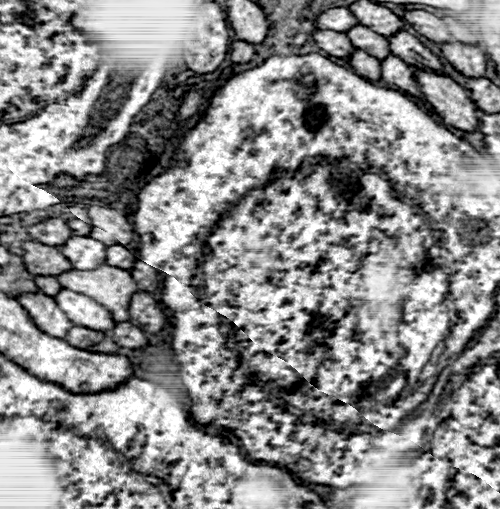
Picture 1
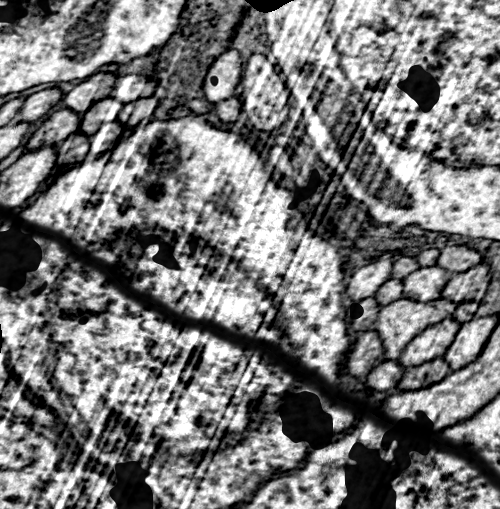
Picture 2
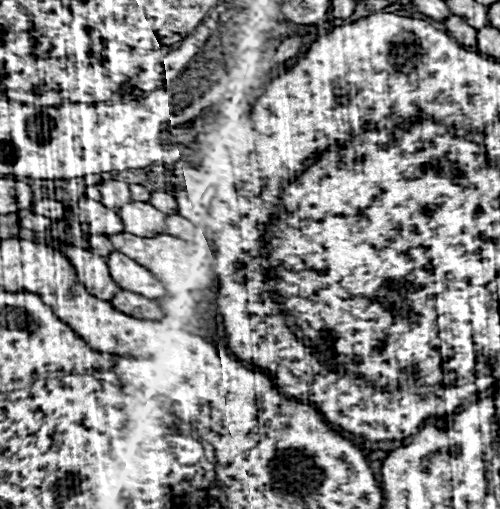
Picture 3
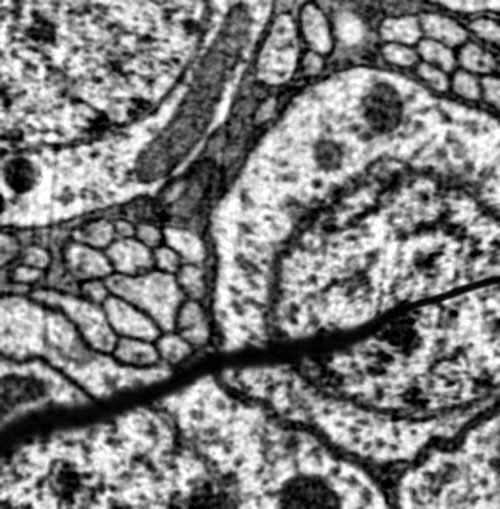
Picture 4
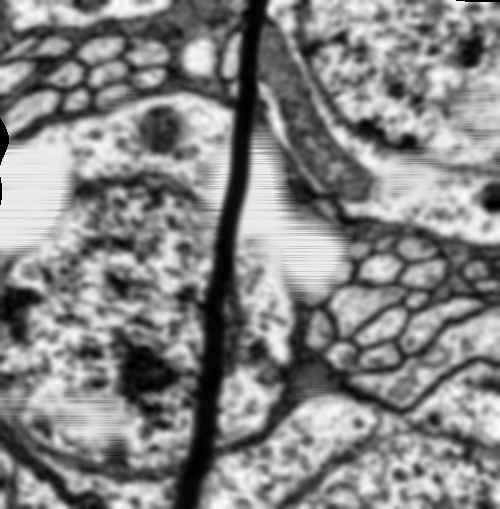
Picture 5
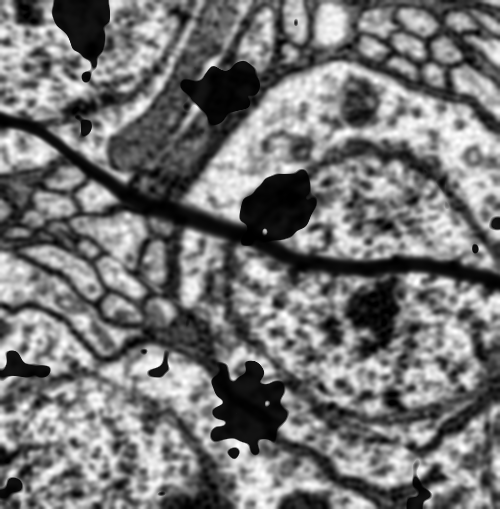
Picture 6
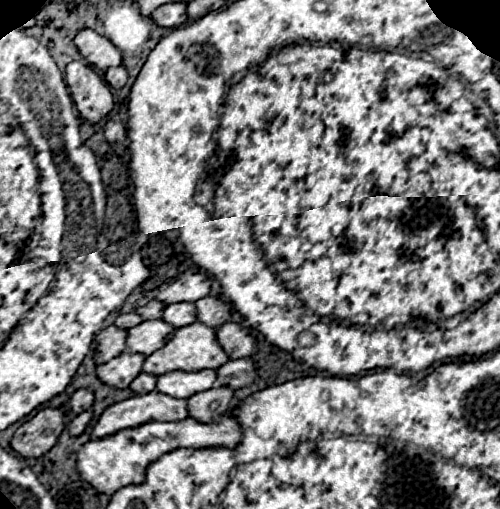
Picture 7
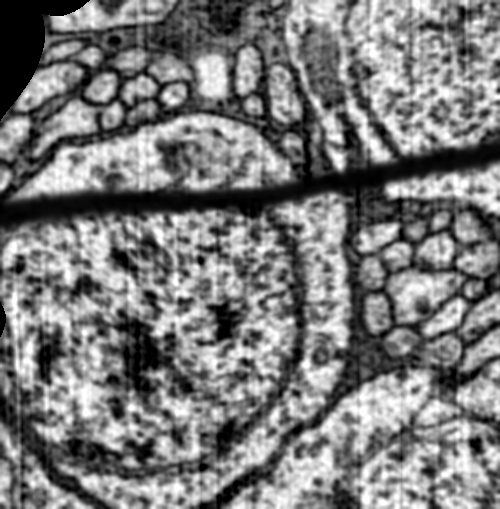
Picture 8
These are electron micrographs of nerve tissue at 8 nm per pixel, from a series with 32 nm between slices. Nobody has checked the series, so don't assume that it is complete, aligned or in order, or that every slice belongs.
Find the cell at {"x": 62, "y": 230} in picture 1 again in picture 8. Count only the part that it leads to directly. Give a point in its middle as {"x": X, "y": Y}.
{"x": 465, "y": 228}

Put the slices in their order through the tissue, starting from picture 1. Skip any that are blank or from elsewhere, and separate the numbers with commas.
1, 2, 3, 4, 5, 6, 7, 8

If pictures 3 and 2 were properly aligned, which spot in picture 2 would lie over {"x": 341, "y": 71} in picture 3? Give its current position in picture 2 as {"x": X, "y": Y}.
{"x": 227, "y": 179}

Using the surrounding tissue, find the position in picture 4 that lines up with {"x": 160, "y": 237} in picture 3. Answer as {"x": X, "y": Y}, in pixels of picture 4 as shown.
{"x": 152, "y": 273}

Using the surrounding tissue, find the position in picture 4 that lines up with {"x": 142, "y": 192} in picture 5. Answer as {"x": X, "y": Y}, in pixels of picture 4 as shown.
{"x": 401, "y": 177}

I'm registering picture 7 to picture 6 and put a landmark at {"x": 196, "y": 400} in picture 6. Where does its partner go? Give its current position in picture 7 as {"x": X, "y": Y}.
{"x": 329, "y": 406}

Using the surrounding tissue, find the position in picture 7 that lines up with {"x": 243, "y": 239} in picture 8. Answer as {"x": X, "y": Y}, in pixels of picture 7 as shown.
{"x": 242, "y": 207}

